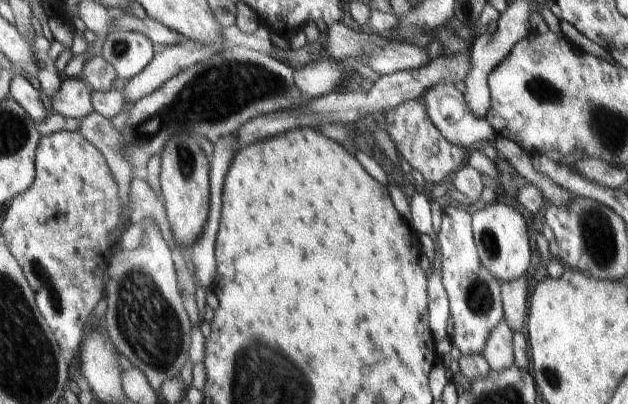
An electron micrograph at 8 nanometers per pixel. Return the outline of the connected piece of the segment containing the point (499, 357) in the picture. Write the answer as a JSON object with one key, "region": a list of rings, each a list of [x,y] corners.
{"region":[[[505,319],[489,333],[482,357],[487,361],[491,370],[505,370],[514,365],[512,333]]]}

